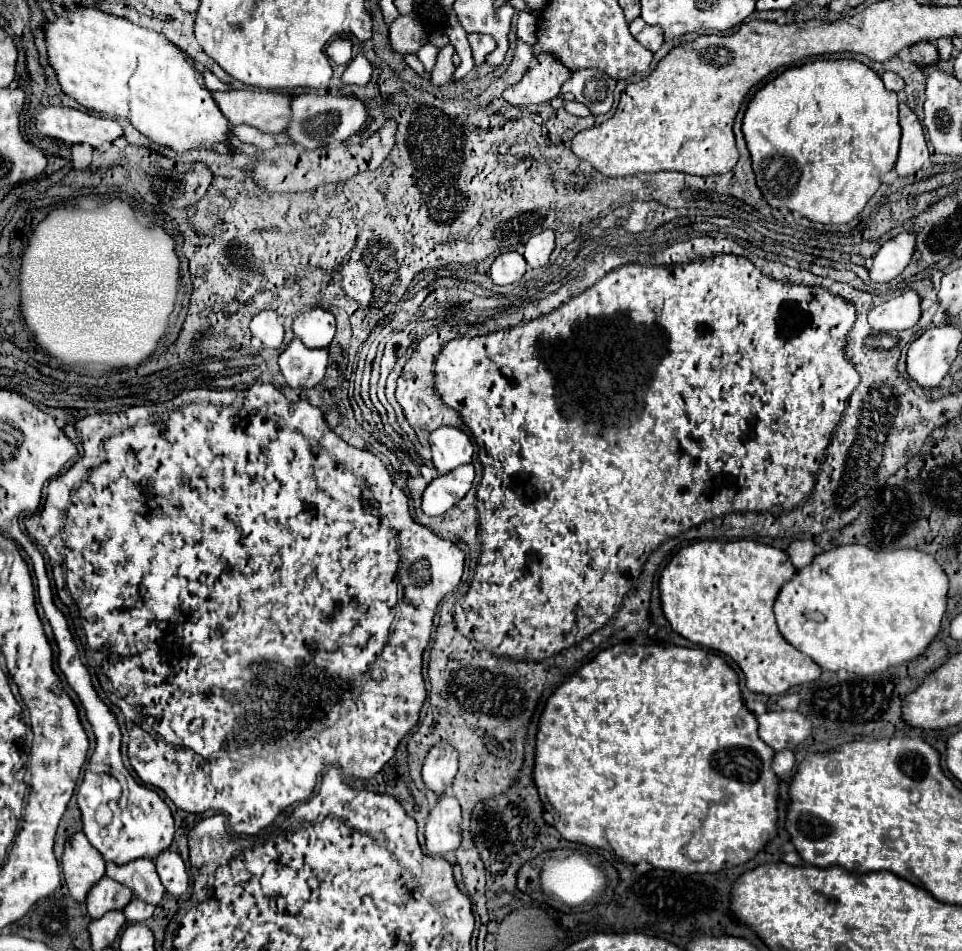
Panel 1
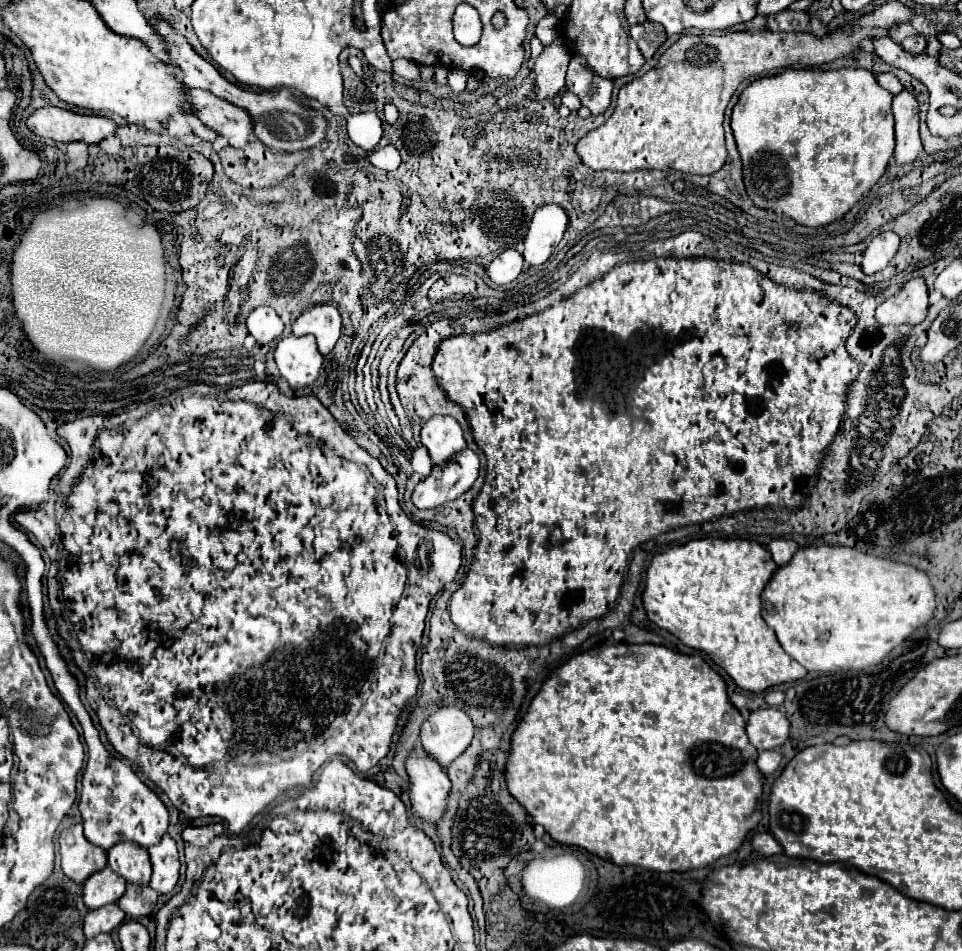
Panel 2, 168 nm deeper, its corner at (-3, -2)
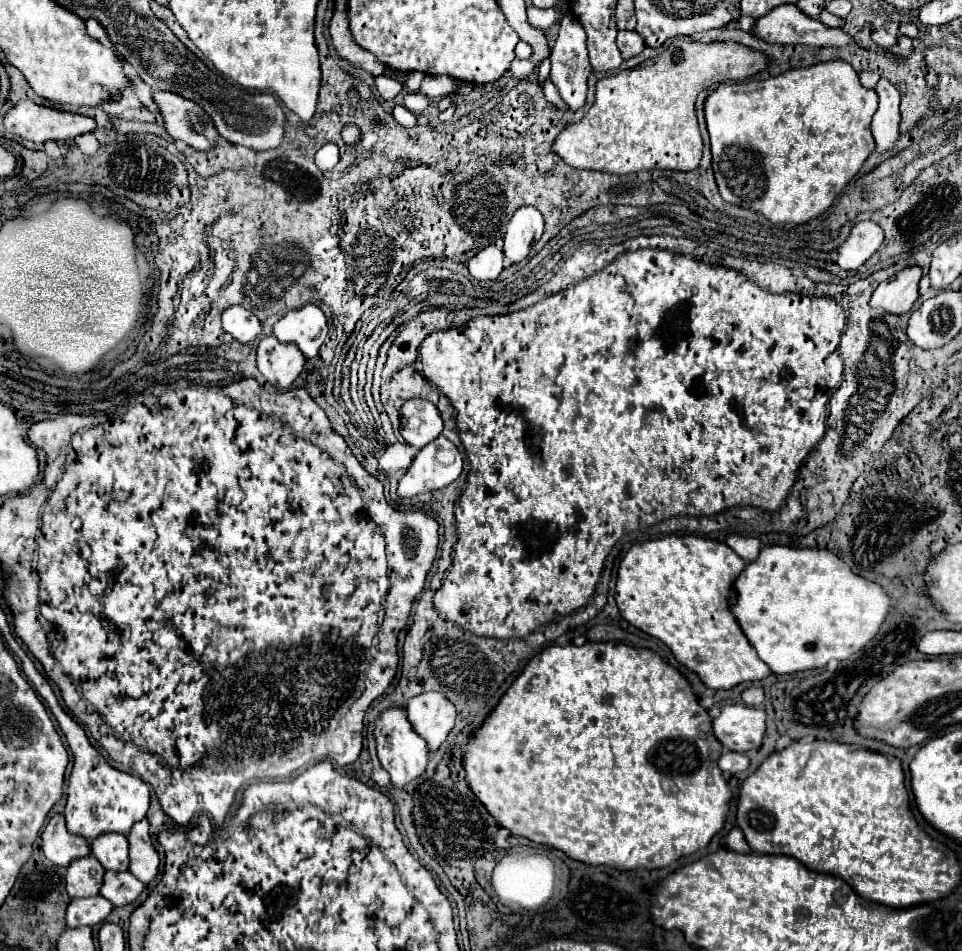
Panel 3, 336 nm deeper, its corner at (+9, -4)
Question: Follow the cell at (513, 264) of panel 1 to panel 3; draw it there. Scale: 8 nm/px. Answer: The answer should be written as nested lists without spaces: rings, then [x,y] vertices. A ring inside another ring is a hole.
[[[490,245],[486,249],[480,249],[468,261],[468,271],[478,281],[494,281],[494,279],[498,279],[498,275],[504,269],[502,261],[504,261],[504,253],[500,249],[496,249],[494,245]]]

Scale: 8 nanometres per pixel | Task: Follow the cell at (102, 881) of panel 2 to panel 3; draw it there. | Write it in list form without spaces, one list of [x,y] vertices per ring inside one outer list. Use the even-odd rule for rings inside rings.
[[[82,857],[72,861],[66,873],[66,891],[72,899],[76,897],[96,897],[100,885],[104,883],[106,869],[96,861],[96,857]]]

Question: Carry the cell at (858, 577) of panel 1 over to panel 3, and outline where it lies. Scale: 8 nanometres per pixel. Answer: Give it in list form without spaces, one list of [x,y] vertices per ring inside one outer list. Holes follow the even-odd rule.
[[[772,545],[772,547],[764,547],[758,555],[756,561],[748,563],[744,573],[736,579],[734,583],[734,597],[730,601],[730,609],[736,615],[744,635],[748,637],[748,641],[752,643],[752,647],[758,651],[760,659],[774,671],[780,675],[786,673],[798,673],[798,671],[808,671],[808,669],[822,669],[828,665],[828,661],[836,659],[836,661],[844,661],[848,659],[852,653],[858,653],[860,649],[864,649],[868,645],[868,641],[872,641],[876,637],[876,633],[880,631],[880,625],[884,623],[886,615],[890,613],[890,597],[886,593],[886,589],[874,581],[866,581],[864,577],[856,577],[852,573],[852,569],[848,569],[848,565],[844,565],[844,561],[840,561],[840,557],[836,557],[832,551],[824,551],[824,549],[798,549],[798,547],[784,547],[784,545]]]

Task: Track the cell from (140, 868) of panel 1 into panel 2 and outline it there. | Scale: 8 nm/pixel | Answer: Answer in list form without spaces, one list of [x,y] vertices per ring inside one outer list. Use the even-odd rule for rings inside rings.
[[[116,843],[106,853],[112,871],[120,873],[126,881],[144,885],[150,881],[152,865],[148,859],[148,851],[138,843]]]

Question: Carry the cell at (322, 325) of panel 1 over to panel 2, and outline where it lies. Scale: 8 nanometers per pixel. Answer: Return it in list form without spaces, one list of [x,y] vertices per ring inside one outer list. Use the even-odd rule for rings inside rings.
[[[320,303],[310,309],[306,309],[294,323],[292,323],[292,335],[314,335],[318,343],[318,351],[322,355],[328,355],[332,347],[336,345],[340,337],[340,313],[334,305]]]

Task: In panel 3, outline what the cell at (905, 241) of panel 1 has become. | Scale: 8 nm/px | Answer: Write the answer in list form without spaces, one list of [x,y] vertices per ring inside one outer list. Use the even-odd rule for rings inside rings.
[[[860,221],[838,249],[836,263],[844,271],[858,271],[882,245],[884,233],[874,221]]]

